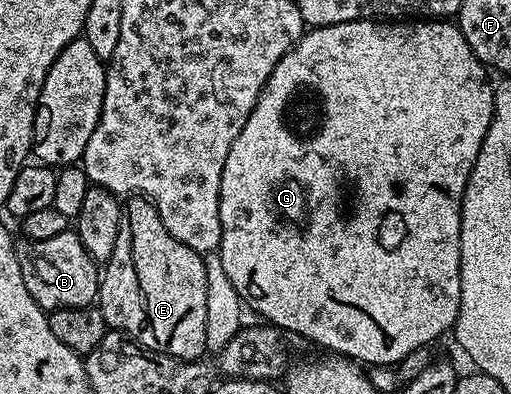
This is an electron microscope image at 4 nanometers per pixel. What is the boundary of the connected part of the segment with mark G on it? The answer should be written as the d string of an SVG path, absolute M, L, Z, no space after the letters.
M437 17L437 18L434 18L434 19L433 19L433 20L432 20L432 21L374 21L374 20L372 20L372 19L356 19L356 20L355 20L355 21L347 21L347 22L346 22L346 23L340 23L340 24L339 24L339 25L327 25L327 26L326 26L326 27L315 27L315 28L312 28L312 29L309 29L309 30L306 30L306 32L305 32L305 34L304 34L304 35L302 35L302 36L301 36L301 39L300 39L300 40L299 40L299 42L298 42L298 43L297 43L297 44L296 44L296 45L295 45L295 46L294 46L294 47L292 47L292 48L291 48L291 50L289 50L289 52L287 52L287 54L285 54L285 55L284 55L284 57L283 57L283 58L282 58L282 59L281 59L281 60L280 60L280 61L279 61L279 65L275 65L275 69L274 69L274 70L273 70L273 72L272 72L272 73L271 73L271 77L267 77L267 85L263 85L263 89L262 89L262 90L261 90L261 92L260 92L260 93L259 93L259 101L258 101L258 102L257 102L257 104L256 104L256 105L255 105L255 109L251 109L251 117L247 117L247 125L243 125L243 129L242 129L242 130L241 130L241 132L240 132L240 133L239 133L239 137L235 137L235 145L231 145L231 153L227 153L227 165L223 165L223 181L222 181L222 182L221 182L221 192L220 192L220 193L219 193L219 221L220 221L220 222L221 222L221 245L220 245L220 248L219 248L219 254L220 254L220 256L221 256L221 260L222 260L222 261L223 261L223 270L225 270L225 271L226 271L226 273L227 273L227 277L231 277L231 285L235 285L235 293L239 293L239 297L240 297L240 298L241 298L241 302L242 302L242 304L244 304L244 306L245 306L245 307L246 307L246 308L248 308L248 310L249 310L249 307L250 307L250 309L251 309L251 310L253 310L253 311L258 311L258 313L259 313L259 314L261 314L261 315L262 315L262 317L263 317L263 318L265 318L265 319L262 319L262 320L264 320L264 322L265 322L265 323L266 323L266 324L269 324L269 325L272 325L272 326L275 326L275 327L280 327L280 328L281 328L281 330L282 330L282 331L284 331L284 332L286 332L286 333L288 333L288 334L289 334L289 335L290 335L290 336L293 336L293 335L302 335L302 337L303 337L303 338L305 338L305 339L310 339L310 341L311 341L311 342L313 342L313 343L318 343L318 345L319 345L319 346L321 346L321 347L326 347L326 349L327 349L327 350L326 350L326 352L329 352L329 353L332 353L332 354L334 354L334 355L343 355L343 356L345 356L345 358L346 358L346 359L351 359L351 360L354 360L354 361L356 361L356 362L357 362L357 363L358 363L358 364L361 364L361 365L396 365L396 364L398 364L398 363L400 363L400 362L401 362L401 359L402 359L402 358L403 358L403 357L407 357L407 353L415 353L415 349L419 349L419 348L420 348L420 347L429 347L429 346L430 346L430 345L433 345L433 342L435 342L435 341L436 341L436 339L437 339L437 338L439 338L439 337L440 337L440 335L441 335L441 334L443 334L443 333L444 333L444 331L445 331L445 334L446 334L446 332L448 332L448 331L449 331L449 330L450 330L450 328L452 328L452 326L453 326L453 324L454 324L454 323L456 323L456 321L457 321L457 314L458 314L458 313L459 313L459 309L460 309L460 308L461 308L461 202L462 202L462 201L463 201L463 197L464 197L464 196L465 196L465 190L466 190L466 189L467 189L467 181L468 181L468 180L469 180L469 178L470 178L470 177L471 177L471 169L472 169L472 168L473 168L473 166L474 166L474 165L475 165L475 157L479 157L479 149L480 149L480 148L481 148L481 146L482 146L482 145L483 145L483 137L484 137L484 136L485 136L485 134L486 134L486 133L487 133L487 129L488 129L488 128L489 128L489 126L490 126L490 125L491 125L491 121L492 121L492 120L493 120L493 92L494 92L494 90L495 90L495 87L494 87L494 84L493 84L493 83L492 83L492 82L491 82L491 83L490 83L490 84L489 84L489 79L488 79L488 77L487 77L487 76L485 76L485 74L487 74L487 68L486 68L486 66L485 66L485 64L483 64L483 63L481 63L481 62L479 62L479 60L477 60L477 58L476 58L476 57L475 57L475 53L471 53L471 45L467 45L467 41L466 41L466 40L465 40L465 38L464 38L464 37L463 37L463 33L462 33L462 32L461 32L461 31L460 31L460 29L458 29L458 28L457 28L457 24L456 24L456 22L453 22L453 21L446 21L446 20L445 20L445 19L444 19L444 18L441 18L441 17Z

